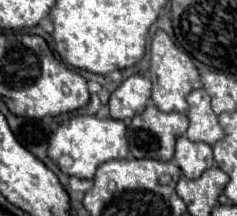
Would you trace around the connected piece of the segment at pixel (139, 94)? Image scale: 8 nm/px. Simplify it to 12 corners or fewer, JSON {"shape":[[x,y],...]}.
{"shape":[[130,76],[110,94],[110,116],[130,120],[146,108],[150,80]]}

